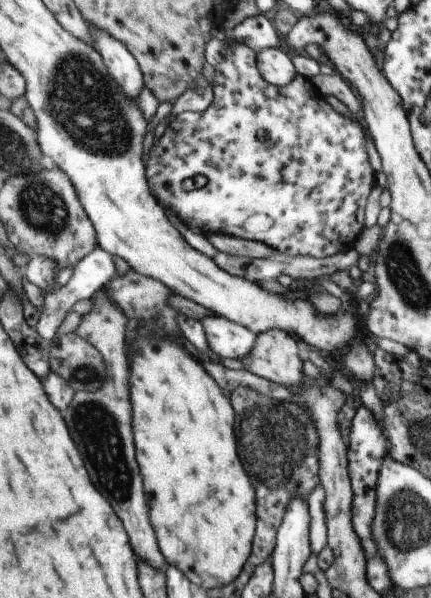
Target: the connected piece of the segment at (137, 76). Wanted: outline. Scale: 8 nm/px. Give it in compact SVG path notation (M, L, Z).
M88 24L88 32L94 40L93 50L102 58L110 78L118 84L122 94L138 103L138 94L144 88L141 71L138 69L137 60L130 52L112 36L98 30L96 26Z

